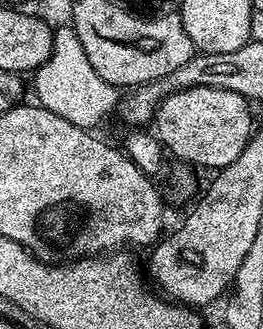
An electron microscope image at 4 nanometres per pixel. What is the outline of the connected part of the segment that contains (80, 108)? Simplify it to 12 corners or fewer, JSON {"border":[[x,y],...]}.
{"border":[[70,24],[34,72],[41,108],[92,130],[120,104]]}

